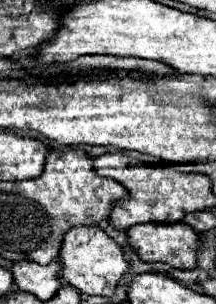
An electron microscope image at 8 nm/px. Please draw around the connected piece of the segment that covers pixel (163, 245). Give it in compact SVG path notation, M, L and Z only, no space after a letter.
M142 223L132 225L128 231L128 243L138 253L144 263L168 263L174 269L192 269L196 263L196 247L198 247L198 233L188 229L182 223Z

